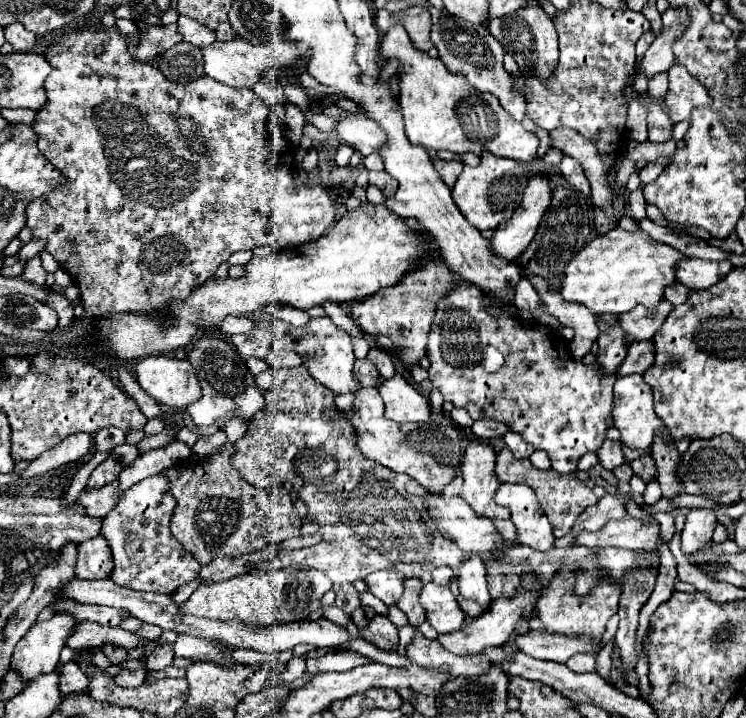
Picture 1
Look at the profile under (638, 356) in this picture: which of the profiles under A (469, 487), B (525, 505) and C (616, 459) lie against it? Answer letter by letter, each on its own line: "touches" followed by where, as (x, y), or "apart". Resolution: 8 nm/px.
A: apart
B: apart
C: apart

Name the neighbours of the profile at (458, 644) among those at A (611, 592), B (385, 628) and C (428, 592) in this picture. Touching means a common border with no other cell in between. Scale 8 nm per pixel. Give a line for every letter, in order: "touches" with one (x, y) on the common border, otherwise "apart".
A: touches (536, 601)
B: apart
C: touches (453, 631)

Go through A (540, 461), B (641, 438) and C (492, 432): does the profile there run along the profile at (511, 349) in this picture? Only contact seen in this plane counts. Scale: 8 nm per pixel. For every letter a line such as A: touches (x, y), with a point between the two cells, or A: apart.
A: touches (547, 454)
B: touches (612, 400)
C: touches (495, 420)

